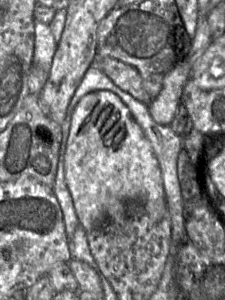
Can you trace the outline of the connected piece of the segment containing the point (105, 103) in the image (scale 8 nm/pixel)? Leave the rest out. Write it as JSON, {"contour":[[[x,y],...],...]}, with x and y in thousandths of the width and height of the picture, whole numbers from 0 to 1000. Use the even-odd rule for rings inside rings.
{"contour":[[[431,300],[378,313],[333,353],[320,390],[307,450],[293,473],[293,497],[284,513],[284,563],[289,563],[289,603],[302,633],[316,647],[338,720],[351,747],[373,760],[382,773],[449,760],[467,747],[498,740],[502,733],[547,730],[569,713],[569,690],[596,687],[609,693],[609,680],[631,687],[636,703],[676,733],[720,733],[724,723],[747,720],[747,693],[733,667],[733,647],[724,630],[720,590],[702,537],[680,510],[662,467],[640,450],[627,423],[591,397],[564,353],[538,337],[538,330],[493,303]]]}

